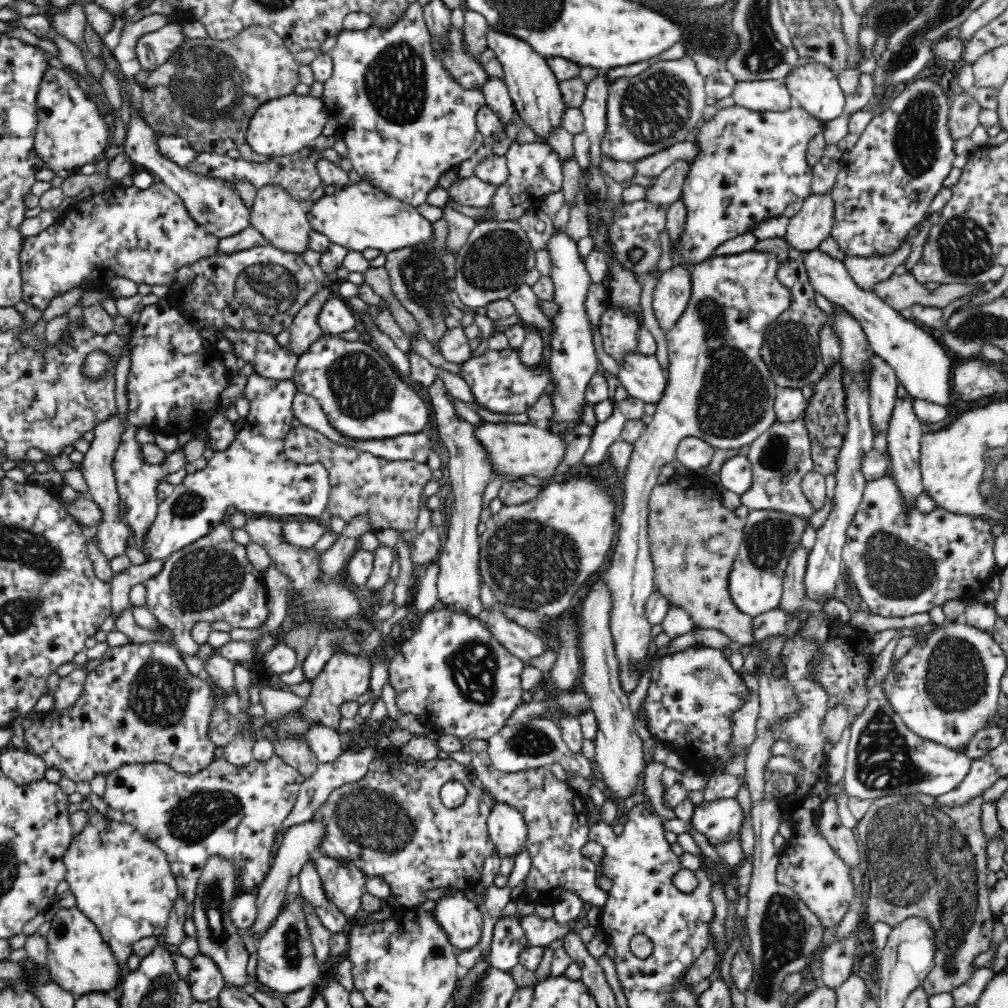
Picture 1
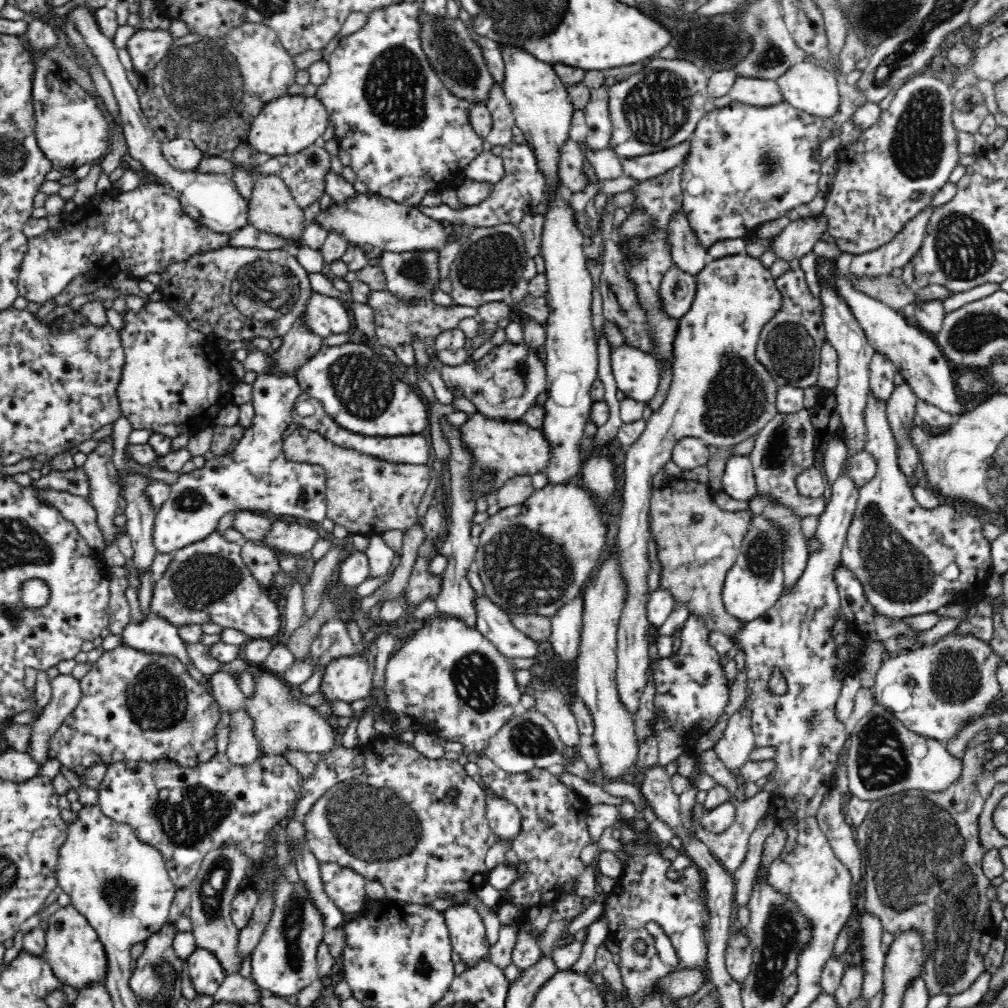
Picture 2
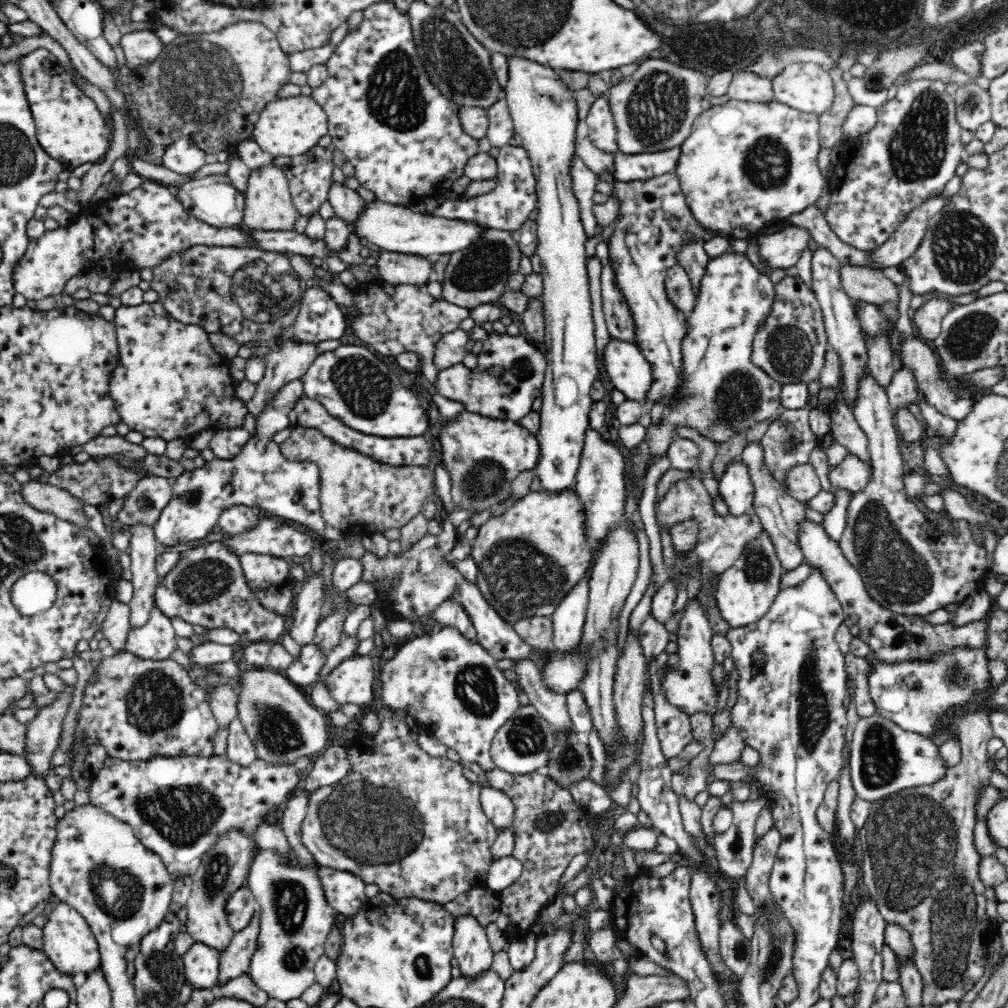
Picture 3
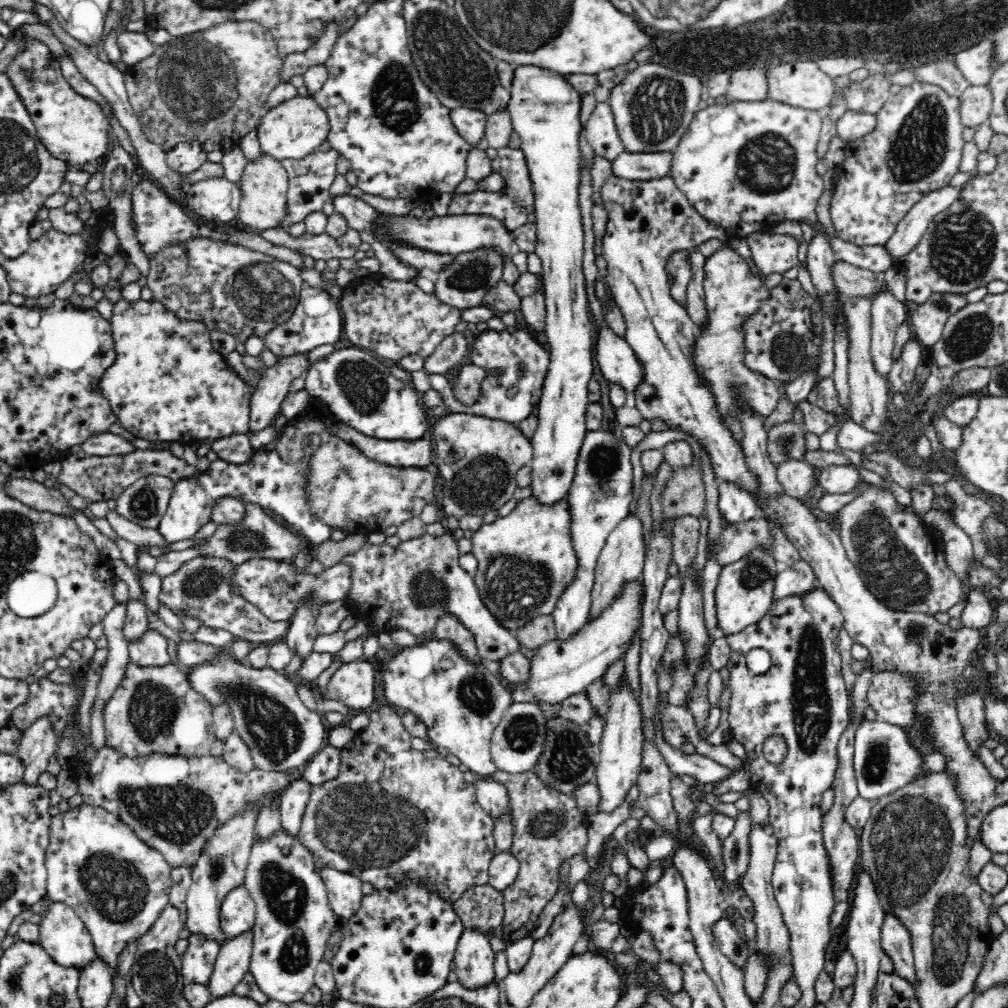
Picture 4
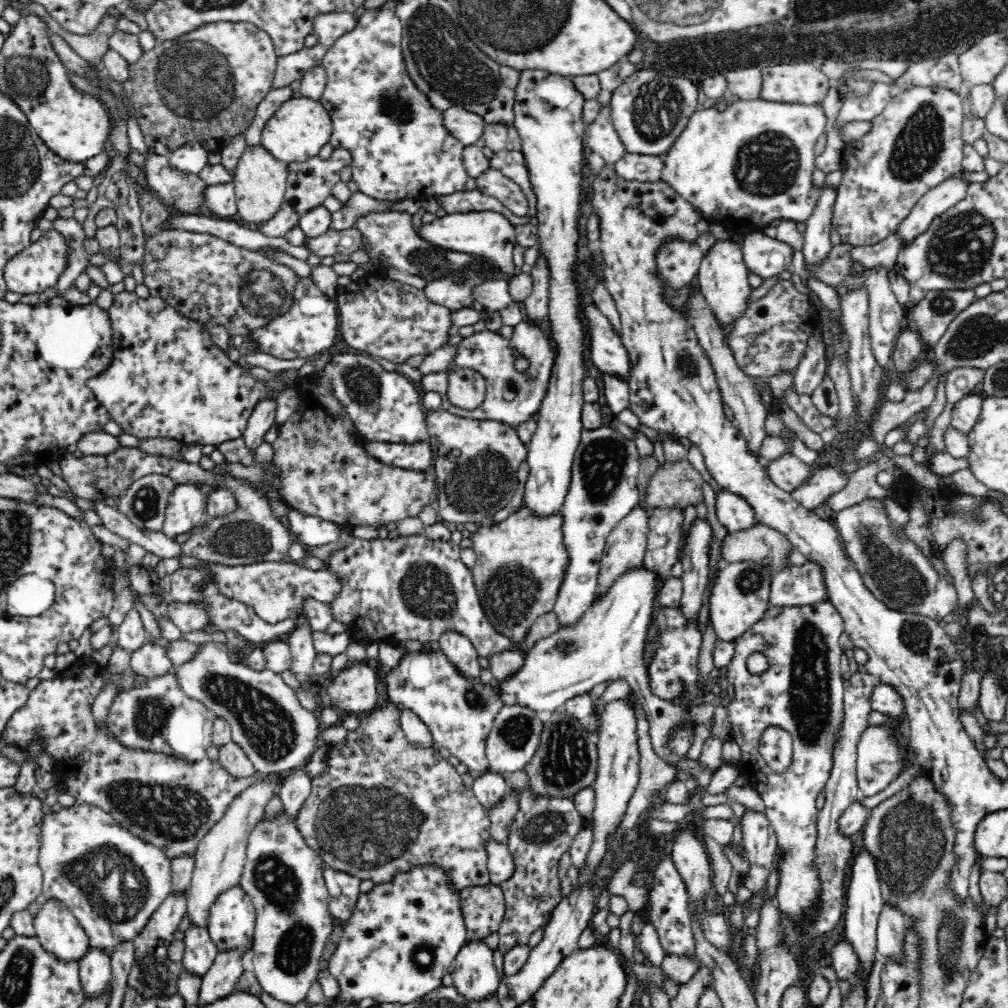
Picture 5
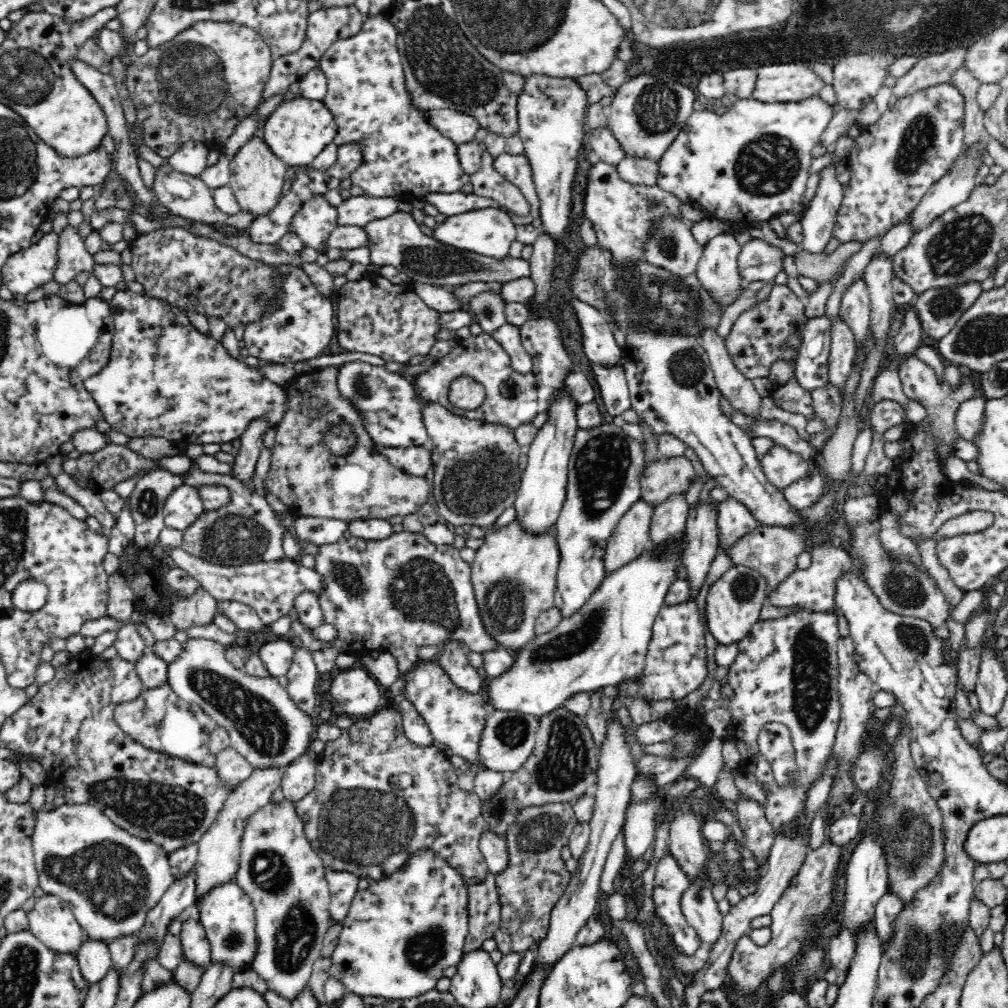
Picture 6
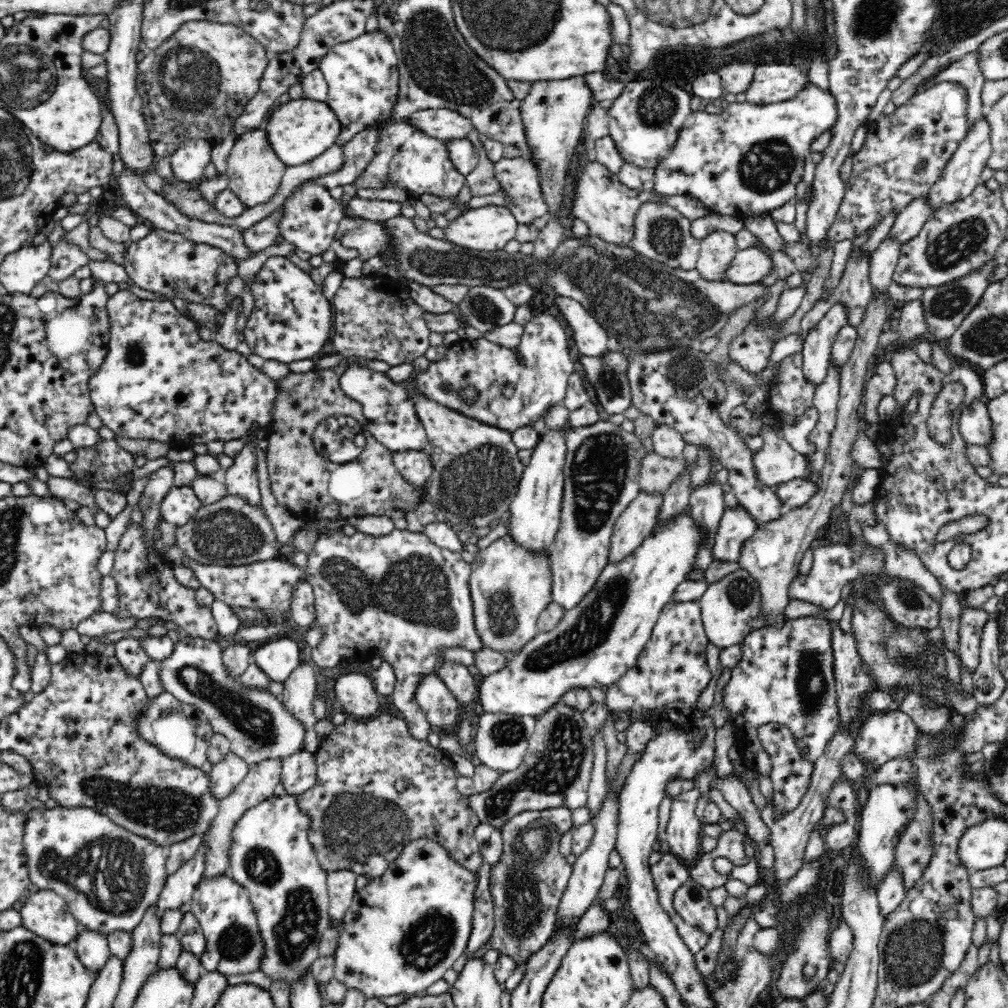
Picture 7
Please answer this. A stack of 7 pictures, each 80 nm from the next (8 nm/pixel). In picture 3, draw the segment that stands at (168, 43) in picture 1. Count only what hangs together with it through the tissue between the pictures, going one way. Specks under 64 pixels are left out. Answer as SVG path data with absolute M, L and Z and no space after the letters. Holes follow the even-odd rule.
M144 27L143 31L124 29L119 44L126 58L126 65L131 70L138 66L150 65L164 48L155 30L150 30L149 27Z

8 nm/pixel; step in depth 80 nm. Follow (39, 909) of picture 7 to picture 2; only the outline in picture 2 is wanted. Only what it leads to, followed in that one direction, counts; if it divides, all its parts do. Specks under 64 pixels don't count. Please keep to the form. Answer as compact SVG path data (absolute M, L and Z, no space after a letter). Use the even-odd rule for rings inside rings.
M71 905L61 907L48 920L45 936L45 953L54 975L59 982L76 989L88 986L90 982L100 982L107 974L107 957L94 928L86 918Z

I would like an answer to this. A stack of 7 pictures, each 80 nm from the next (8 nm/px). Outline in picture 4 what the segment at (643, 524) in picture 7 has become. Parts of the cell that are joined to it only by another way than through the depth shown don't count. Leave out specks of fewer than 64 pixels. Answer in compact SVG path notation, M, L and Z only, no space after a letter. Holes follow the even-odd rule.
M630 512L608 535L595 568L595 581L591 594L592 606L589 612L591 618L596 618L606 606L612 604L614 596L620 592L620 588L626 582L643 576L646 548L643 531L642 521L634 513Z

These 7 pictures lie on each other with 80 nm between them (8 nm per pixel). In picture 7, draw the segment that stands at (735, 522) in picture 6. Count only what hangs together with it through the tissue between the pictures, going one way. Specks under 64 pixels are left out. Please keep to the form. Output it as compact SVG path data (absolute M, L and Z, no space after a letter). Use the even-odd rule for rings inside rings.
M742 506L737 511L726 509L714 539L712 553L715 561L738 562L742 546L759 526Z

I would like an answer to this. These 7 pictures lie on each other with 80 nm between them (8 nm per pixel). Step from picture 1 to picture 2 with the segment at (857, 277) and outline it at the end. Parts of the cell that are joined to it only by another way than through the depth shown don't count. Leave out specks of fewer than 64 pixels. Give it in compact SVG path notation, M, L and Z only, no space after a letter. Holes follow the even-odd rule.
M926 206L890 240L874 250L854 255L849 272L856 276L890 275L894 268L903 268L912 261L926 236L927 223L936 208Z

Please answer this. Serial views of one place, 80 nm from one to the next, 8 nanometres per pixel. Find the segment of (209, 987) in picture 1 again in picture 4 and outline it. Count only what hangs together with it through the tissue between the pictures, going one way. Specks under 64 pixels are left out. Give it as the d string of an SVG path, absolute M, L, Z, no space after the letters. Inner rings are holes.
M191 933L188 949L181 957L183 978L190 982L206 984L212 975L221 944L206 935Z

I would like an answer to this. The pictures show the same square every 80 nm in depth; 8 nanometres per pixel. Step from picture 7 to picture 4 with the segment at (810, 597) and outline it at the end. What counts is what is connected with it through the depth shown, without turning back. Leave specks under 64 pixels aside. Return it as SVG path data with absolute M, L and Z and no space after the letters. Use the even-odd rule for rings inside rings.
M805 561L789 565L778 573L774 580L773 601L779 601L792 595L804 596L818 587L814 569Z

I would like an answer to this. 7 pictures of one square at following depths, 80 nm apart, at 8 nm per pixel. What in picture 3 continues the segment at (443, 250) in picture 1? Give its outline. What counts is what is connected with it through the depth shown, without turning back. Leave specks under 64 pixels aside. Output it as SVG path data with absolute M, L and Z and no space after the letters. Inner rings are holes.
M380 249L376 255L379 276L390 284L425 286L432 263L427 257L388 252Z

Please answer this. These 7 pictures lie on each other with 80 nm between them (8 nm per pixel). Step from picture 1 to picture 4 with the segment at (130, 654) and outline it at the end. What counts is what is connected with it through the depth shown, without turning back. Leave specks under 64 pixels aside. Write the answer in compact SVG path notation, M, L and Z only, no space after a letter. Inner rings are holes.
M131 663L114 696L103 710L108 746L129 756L152 753L183 756L209 756L215 737L213 706L193 692L186 681L186 670L174 663L163 667L140 667Z

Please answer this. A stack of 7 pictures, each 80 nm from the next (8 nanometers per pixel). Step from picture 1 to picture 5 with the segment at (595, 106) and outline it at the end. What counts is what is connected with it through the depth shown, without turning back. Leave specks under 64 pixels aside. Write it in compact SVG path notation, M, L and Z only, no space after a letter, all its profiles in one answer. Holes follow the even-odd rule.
M601 106L600 112L592 124L586 125L584 143L608 164L617 163L625 152L624 145L612 125L610 109Z

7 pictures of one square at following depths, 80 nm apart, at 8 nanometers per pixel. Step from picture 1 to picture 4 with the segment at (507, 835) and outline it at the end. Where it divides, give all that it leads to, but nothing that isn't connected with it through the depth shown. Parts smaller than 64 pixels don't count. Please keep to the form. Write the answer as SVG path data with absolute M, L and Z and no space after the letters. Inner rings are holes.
M481 776L475 781L477 803L494 819L505 812L509 806L507 788L493 778Z

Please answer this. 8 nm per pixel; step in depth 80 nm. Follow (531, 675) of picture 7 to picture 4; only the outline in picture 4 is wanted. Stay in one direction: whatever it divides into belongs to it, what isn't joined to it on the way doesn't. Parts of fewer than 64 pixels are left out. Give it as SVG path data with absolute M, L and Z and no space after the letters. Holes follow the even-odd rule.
M636 578L626 582L620 592L614 596L612 604L606 606L596 618L589 616L582 628L568 638L554 638L544 642L533 651L530 658L530 676L509 692L514 703L532 703L538 705L558 705L574 694L587 692L588 686L601 679L616 661L623 659L639 632L643 615L645 586L643 579ZM656 702L656 710L654 710L652 718L650 718L650 723L654 727L652 743L656 745L656 749L660 751L662 759L664 759L664 763L668 765L668 769L674 776L688 774L688 776L693 776L698 784L703 787L708 783L720 782L720 780L724 780L726 776L730 776L735 772L705 755L700 755L696 752L685 754L668 744L666 739L663 738L663 716L661 712L664 707L663 702Z

